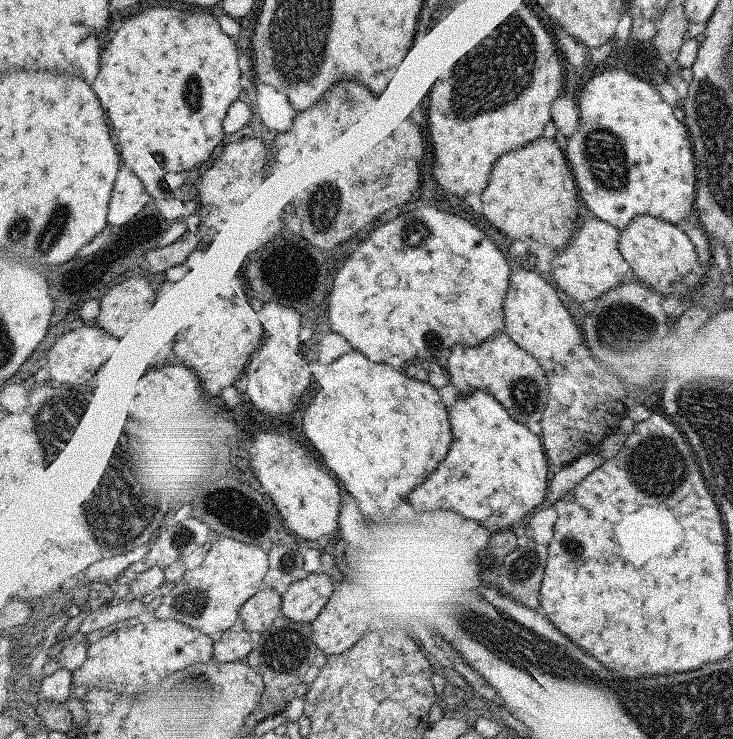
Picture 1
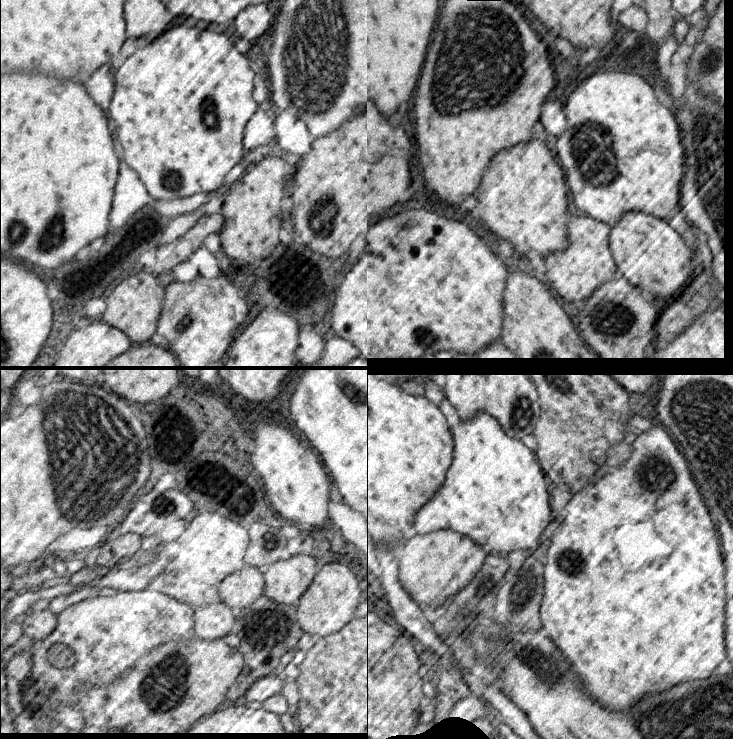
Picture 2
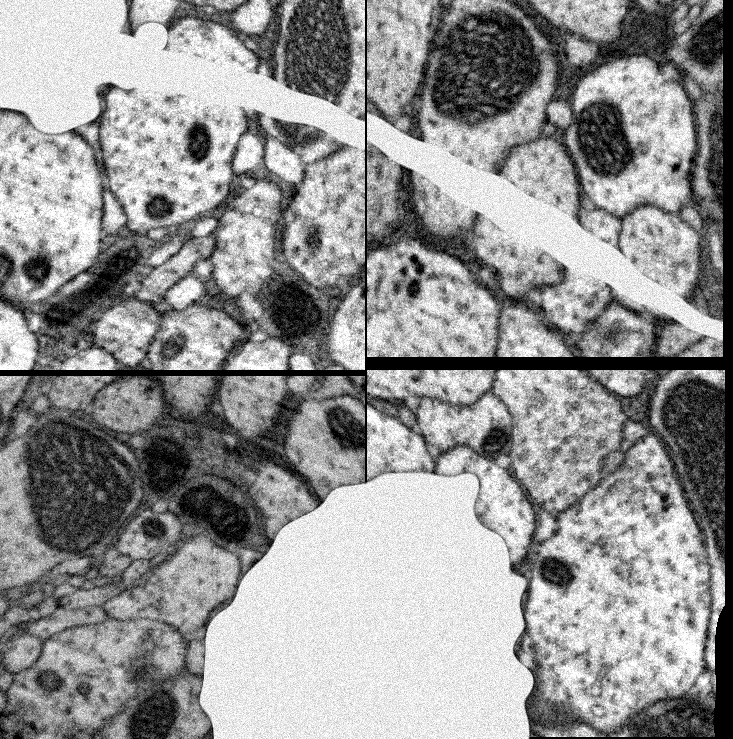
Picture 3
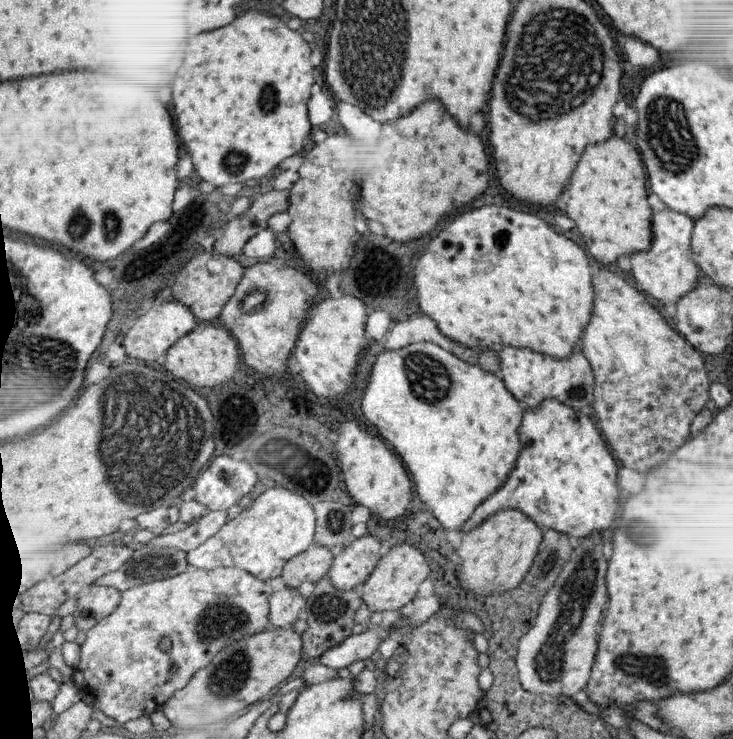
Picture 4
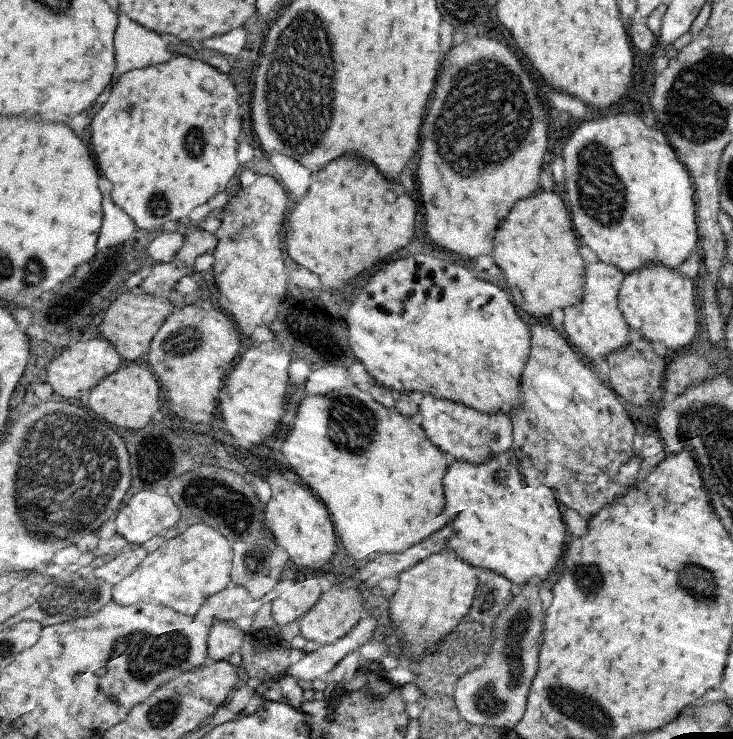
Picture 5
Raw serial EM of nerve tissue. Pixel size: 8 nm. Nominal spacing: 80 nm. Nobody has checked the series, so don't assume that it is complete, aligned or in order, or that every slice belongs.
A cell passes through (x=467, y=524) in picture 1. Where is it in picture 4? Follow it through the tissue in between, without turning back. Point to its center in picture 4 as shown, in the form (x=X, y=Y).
(x=495, y=559)

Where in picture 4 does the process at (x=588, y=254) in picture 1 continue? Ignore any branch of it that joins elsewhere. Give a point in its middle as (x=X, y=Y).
(x=668, y=273)

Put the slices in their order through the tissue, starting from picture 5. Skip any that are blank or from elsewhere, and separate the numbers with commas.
5, 4, 3, 2, 1

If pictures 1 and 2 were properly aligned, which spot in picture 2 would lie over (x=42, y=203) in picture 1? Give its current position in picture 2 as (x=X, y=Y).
(x=44, y=195)

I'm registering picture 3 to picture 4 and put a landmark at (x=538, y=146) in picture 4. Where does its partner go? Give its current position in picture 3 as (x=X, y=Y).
(x=470, y=156)

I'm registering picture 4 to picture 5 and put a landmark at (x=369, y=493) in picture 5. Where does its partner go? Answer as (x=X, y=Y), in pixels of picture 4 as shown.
(x=447, y=454)

